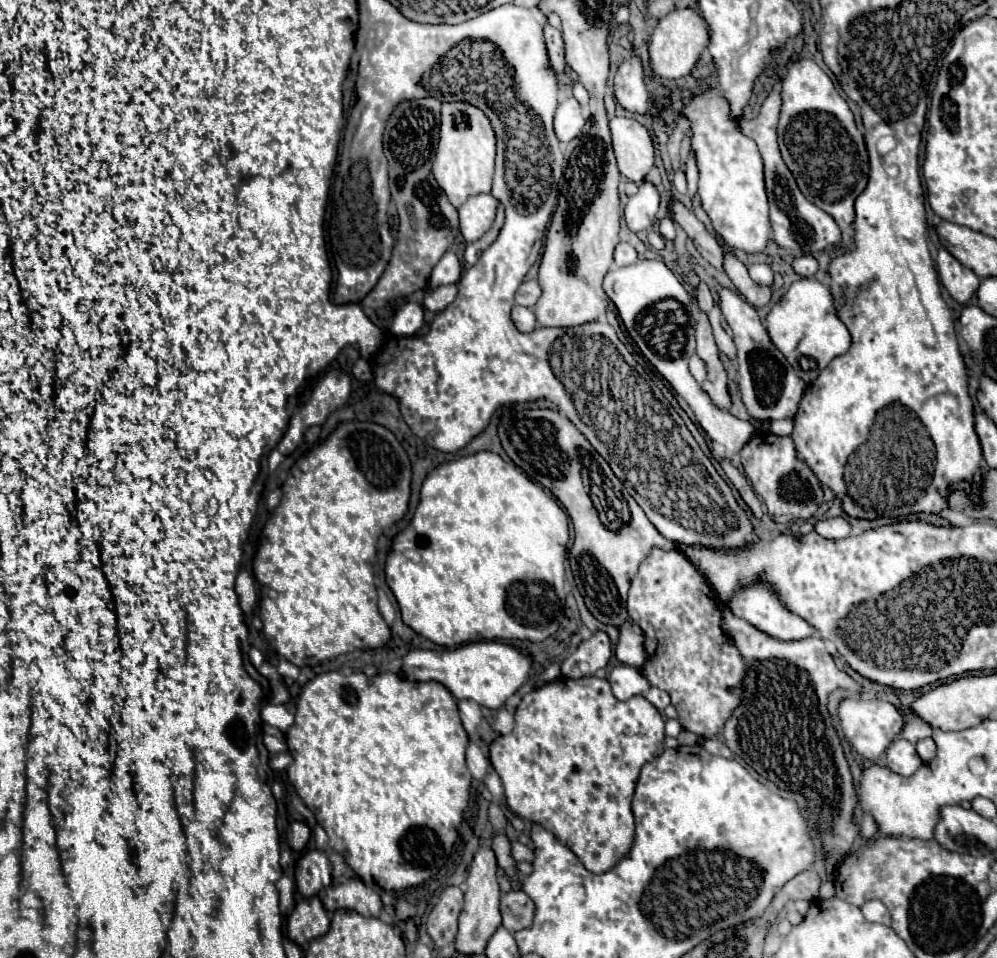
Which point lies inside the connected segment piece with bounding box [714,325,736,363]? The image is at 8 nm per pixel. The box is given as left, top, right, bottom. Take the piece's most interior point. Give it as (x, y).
(724, 343)

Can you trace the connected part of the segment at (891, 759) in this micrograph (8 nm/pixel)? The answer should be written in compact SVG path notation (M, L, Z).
M896 739L888 749L886 749L886 767L902 777L912 775L918 771L922 765L922 759L918 757L914 745L908 739Z

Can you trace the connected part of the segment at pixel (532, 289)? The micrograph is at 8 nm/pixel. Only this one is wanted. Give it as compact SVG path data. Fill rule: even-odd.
M526 281L516 291L516 305L532 309L536 305L536 301L540 299L540 293L542 293L542 289L540 289L538 281Z

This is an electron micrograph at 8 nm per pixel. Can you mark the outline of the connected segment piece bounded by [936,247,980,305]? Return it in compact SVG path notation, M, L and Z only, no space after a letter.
M940 249L936 257L938 265L938 277L940 283L946 287L946 291L952 295L954 301L958 303L968 303L976 289L980 287L980 279L974 275L972 269L964 267L954 255L950 255L948 249Z

